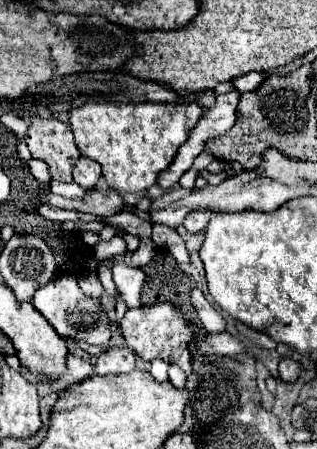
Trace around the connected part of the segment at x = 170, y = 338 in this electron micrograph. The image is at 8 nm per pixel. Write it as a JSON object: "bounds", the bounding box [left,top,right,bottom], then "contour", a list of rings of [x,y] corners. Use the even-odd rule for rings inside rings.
{"bounds":[120,302,208,360],"contour":[[[168,302],[162,304],[154,304],[154,306],[140,306],[134,310],[128,310],[126,316],[120,322],[126,344],[134,344],[138,354],[144,360],[152,360],[158,356],[164,356],[164,346],[178,346],[178,344],[188,344],[190,340],[194,340],[194,336],[208,336],[206,328],[198,328],[194,326],[190,320],[184,318],[184,314],[174,308]]]}

